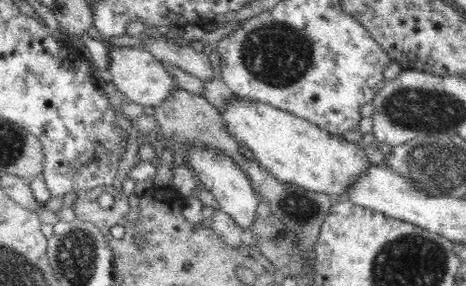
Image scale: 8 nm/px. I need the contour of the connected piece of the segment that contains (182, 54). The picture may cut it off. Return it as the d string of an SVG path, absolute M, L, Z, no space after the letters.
M169 36L163 38L143 37L146 46L143 49L151 52L161 62L167 62L179 67L182 71L200 78L201 80L218 80L220 76L211 67L209 56L203 52L193 50L191 45L172 43Z

